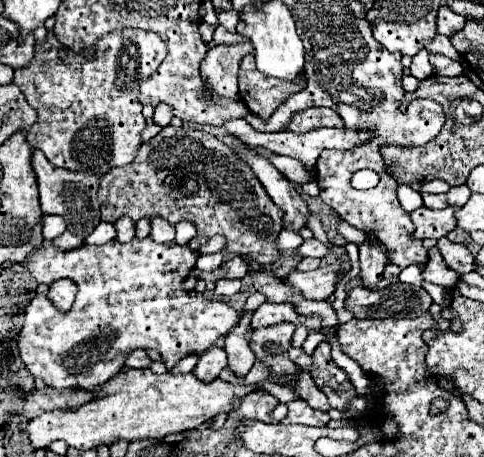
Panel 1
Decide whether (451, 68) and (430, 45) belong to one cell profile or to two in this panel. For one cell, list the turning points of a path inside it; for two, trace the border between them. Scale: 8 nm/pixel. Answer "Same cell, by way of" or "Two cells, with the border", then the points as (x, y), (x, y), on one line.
Two cells, with the border (430, 53), (442, 54), (443, 56), (448, 56), (449, 58), (455, 60), (461, 60)

